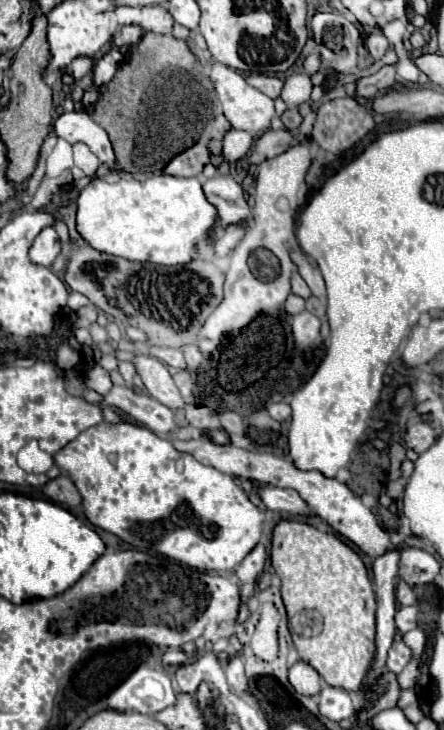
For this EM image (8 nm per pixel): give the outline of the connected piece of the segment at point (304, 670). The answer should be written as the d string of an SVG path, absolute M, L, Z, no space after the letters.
M297 661L289 669L289 681L295 687L295 691L301 695L317 695L321 691L319 673L309 663L303 661Z

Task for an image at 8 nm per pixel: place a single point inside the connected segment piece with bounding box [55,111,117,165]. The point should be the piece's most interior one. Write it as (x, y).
(73, 127)

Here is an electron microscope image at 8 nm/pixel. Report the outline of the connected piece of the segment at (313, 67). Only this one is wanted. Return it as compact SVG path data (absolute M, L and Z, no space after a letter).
M311 53L303 61L303 67L305 67L305 75L315 75L321 69L321 57L319 57L319 53Z

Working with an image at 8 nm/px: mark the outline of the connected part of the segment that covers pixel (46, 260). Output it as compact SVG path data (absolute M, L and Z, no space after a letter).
M45 227L33 241L33 247L29 251L31 261L37 265L45 265L51 267L51 263L55 261L55 257L61 253L61 241L55 233L53 227Z

